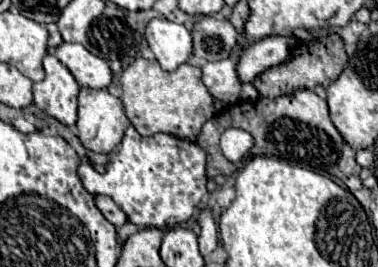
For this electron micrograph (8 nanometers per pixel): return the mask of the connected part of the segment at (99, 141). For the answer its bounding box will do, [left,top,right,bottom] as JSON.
[76,88,128,154]

